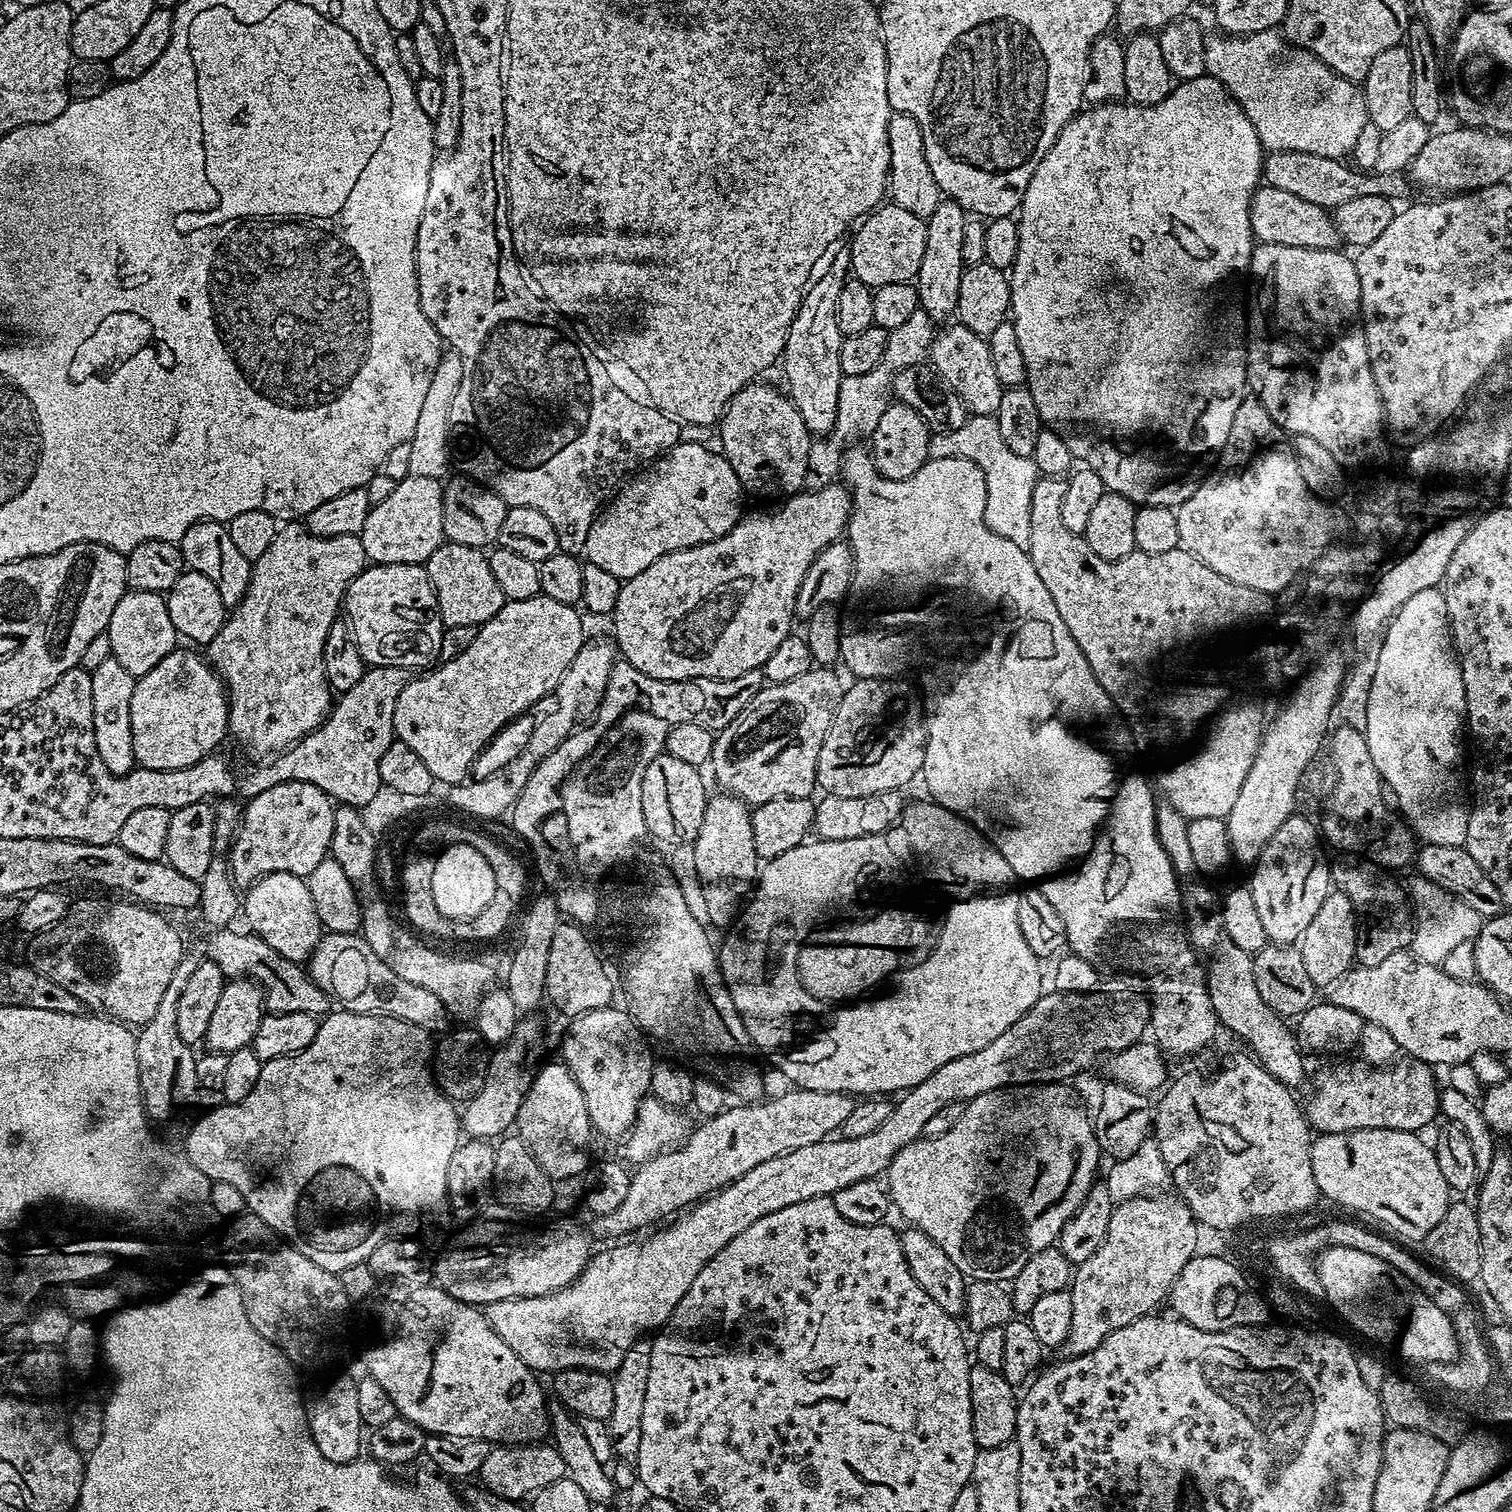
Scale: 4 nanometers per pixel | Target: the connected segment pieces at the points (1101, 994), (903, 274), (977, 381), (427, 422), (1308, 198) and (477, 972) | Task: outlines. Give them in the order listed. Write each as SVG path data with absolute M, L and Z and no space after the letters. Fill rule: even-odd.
M1112 980L1107 984L1108 981L1095 992L1045 991L1036 1005L1026 1014L1022 1014L1022 1018L1018 1018L1018 1022L1014 1022L1014 1026L1010 1026L1006 1034L994 1038L990 1046L982 1046L982 1050L974 1050L974 1054L962 1054L962 1058L946 1062L946 1066L934 1070L934 1074L930 1074L926 1082L918 1082L918 1086L903 1093L893 1103L886 1126L878 1126L874 1134L849 1140L829 1138L814 1142L811 1146L790 1150L778 1158L770 1158L770 1162L758 1162L758 1166L754 1166L754 1170L746 1170L742 1178L731 1180L720 1191L703 1197L683 1214L677 1215L671 1223L664 1226L669 1228L661 1227L656 1230L661 1232L653 1231L648 1234L653 1236L648 1236L637 1244L620 1242L617 1243L620 1244L617 1248L608 1248L597 1256L595 1253L580 1277L562 1290L554 1290L550 1294L534 1298L510 1298L483 1305L482 1311L486 1322L490 1324L490 1330L494 1330L494 1334L498 1334L498 1338L502 1338L502 1342L506 1342L506 1346L510 1346L510 1350L514 1350L514 1354L518 1354L518 1358L522 1358L522 1362L526 1362L526 1366L537 1374L555 1374L571 1368L585 1368L609 1374L616 1372L618 1366L622 1366L622 1358L626 1358L626 1350L630 1350L636 1340L663 1328L664 1323L672 1317L678 1302L686 1298L686 1290L694 1286L694 1278L698 1278L702 1266L706 1266L706 1262L710 1262L710 1258L714 1258L714 1254L718 1254L722 1246L738 1238L738 1234L742 1234L746 1226L754 1226L758 1218L766 1218L766 1214L774 1214L774 1210L794 1206L794 1202L832 1196L838 1190L854 1186L854 1182L862 1182L866 1178L883 1177L898 1152L910 1146L910 1142L921 1139L926 1130L926 1122L930 1122L930 1118L934 1118L934 1114L938 1114L938 1110L946 1106L964 1104L978 1098L978 1094L990 1094L990 1090L999 1088L1015 1088L1018 1084L1068 1082L1071 1081L1071 1076L1094 1067L1099 1056L1104 1058L1141 1043L1152 1023L1152 1001L1147 991L1143 987L1135 988L1124 980Z
M884 202L859 221L855 232L852 264L850 260L850 272L855 279L861 280L867 288L873 290L890 286L890 282L915 281L918 266L922 266L922 254L926 251L924 218L904 210L896 203Z
M952 322L941 327L932 340L930 363L935 375L945 380L947 387L968 407L974 416L995 416L998 402L1002 402L1005 387L998 382L998 373L990 359L990 346L985 337L974 334L966 325ZM944 328L944 329L942 329ZM941 376L941 377L940 377Z
M448 350L441 355L438 366L434 366L434 378L430 378L430 387L426 389L426 398L422 410L418 413L418 423L407 446L410 450L410 473L422 478L440 478L450 468L448 451L448 423L450 422L450 402L462 386L462 358L454 351Z
M1282 150L1268 152L1264 158L1264 184L1278 186L1278 190L1287 190L1288 193L1302 198L1305 202L1314 202L1314 206L1322 206L1335 210L1342 206L1342 202L1351 202L1354 198L1362 198L1362 194L1378 194L1386 196L1393 202L1400 199L1410 189L1410 180L1404 172L1394 174L1365 174L1355 167L1344 165L1343 159L1322 158L1322 154L1302 154L1298 150Z
M404 944L393 951L390 963L394 974L405 982L414 982L414 986L423 986L433 994L438 994L442 1006L453 1021L468 1020L475 1017L480 1000L493 987L492 968L480 960L471 960L468 956L447 956L436 948L427 948L424 944Z

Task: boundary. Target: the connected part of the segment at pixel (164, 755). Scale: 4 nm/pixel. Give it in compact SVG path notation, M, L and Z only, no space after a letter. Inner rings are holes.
M184 646L177 647L175 652L166 654L166 658L162 658L162 662L158 662L158 666L154 666L154 670L150 670L144 676L139 677L134 686L134 698L130 698L130 731L134 734L134 758L137 765L150 770L178 770L179 768L189 768L194 766L194 762L198 762L204 756L211 756L217 751L216 748L223 742L224 736L229 735L228 731L228 693L224 687L223 680L220 675L213 670L212 665L208 663L203 655L200 656L196 652L187 652Z

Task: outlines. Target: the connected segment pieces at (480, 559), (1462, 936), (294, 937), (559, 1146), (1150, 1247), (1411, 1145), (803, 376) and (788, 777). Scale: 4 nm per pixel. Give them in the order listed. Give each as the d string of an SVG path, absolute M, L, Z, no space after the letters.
M445 542L430 554L427 562L428 577L434 586L434 594L438 598L438 610L445 628L454 626L474 626L490 622L498 610L506 603L502 594L502 586L494 578L488 565L488 557L474 546L462 546Z
M1416 878L1412 888L1410 887L1410 907L1414 913L1410 951L1424 964L1443 965L1444 959L1461 942L1475 941L1485 921L1485 917L1480 916L1478 910L1466 906L1462 898L1442 890L1442 886L1434 886L1434 882L1423 878Z
M266 874L251 885L242 896L242 916L248 919L247 927L260 936L266 946L274 946L282 958L297 962L307 961L322 935L318 910L314 910L307 879L294 874Z
M563 1062L547 1064L537 1071L530 1090L526 1090L514 1128L526 1142L530 1154L534 1154L538 1166L542 1166L553 1181L561 1182L571 1176L583 1177L587 1172L590 1163L588 1143L594 1137L594 1129L586 1110L586 1098L582 1090L578 1090L574 1074L570 1074Z
M1149 1194L1127 1200L1113 1207L1110 1225L1103 1239L1102 1246L1073 1271L1070 1285L1073 1317L1070 1333L1060 1347L1063 1357L1081 1356L1094 1350L1114 1330L1129 1325L1140 1317L1151 1315L1163 1299L1169 1297L1172 1286L1182 1272L1186 1262L1193 1259L1197 1252L1200 1224L1183 1200L1164 1194Z
M1360 1128L1356 1132L1317 1135L1312 1141L1310 1162L1314 1166L1314 1182L1318 1182L1321 1197L1385 1224L1389 1228L1387 1231L1401 1241L1422 1242L1426 1234L1442 1222L1442 1214L1446 1214L1450 1203L1450 1189L1446 1178L1442 1178L1435 1147L1422 1137L1406 1130L1385 1128Z
M836 260L828 272L809 283L796 315L792 317L790 330L784 333L784 352L780 357L780 367L788 384L789 399L802 416L809 433L816 438L828 435L835 424L838 410L838 393L843 378L839 349L844 336L838 330L838 294L846 279L846 264Z
M813 666L790 682L768 684L730 726L715 733L710 769L723 791L749 806L774 798L811 797L817 791L816 767L830 722L845 685L828 666Z

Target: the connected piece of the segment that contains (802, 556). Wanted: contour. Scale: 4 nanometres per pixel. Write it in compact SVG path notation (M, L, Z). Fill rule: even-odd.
M833 482L824 489L801 490L794 496L785 496L779 502L769 504L772 504L769 508L760 508L757 512L749 511L741 515L739 522L722 538L698 546L674 550L670 554L662 554L662 558L658 558L658 562L650 562L650 566L646 566L642 574L634 574L634 578L621 583L618 602L612 611L610 623L612 623L612 632L616 635L615 647L630 666L642 670L642 674L650 674L650 678L663 680L689 680L690 678L725 680L738 678L738 674L746 674L746 670L763 669L766 658L770 658L770 654L774 654L774 650L778 650L778 645L793 631L792 620L794 621L796 616L798 586L802 586L802 578L806 578L806 570L810 570L810 562L814 562L814 558L822 549L845 535L848 520L852 516L852 497L847 487L840 482Z

